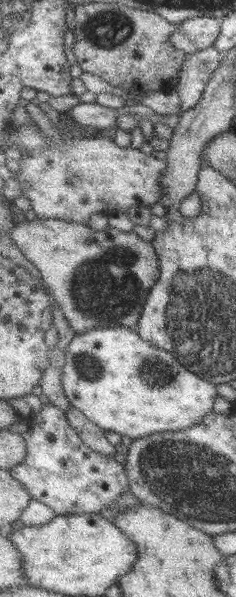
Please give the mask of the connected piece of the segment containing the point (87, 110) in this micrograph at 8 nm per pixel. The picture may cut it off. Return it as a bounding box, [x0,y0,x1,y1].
[62,101,121,130]

